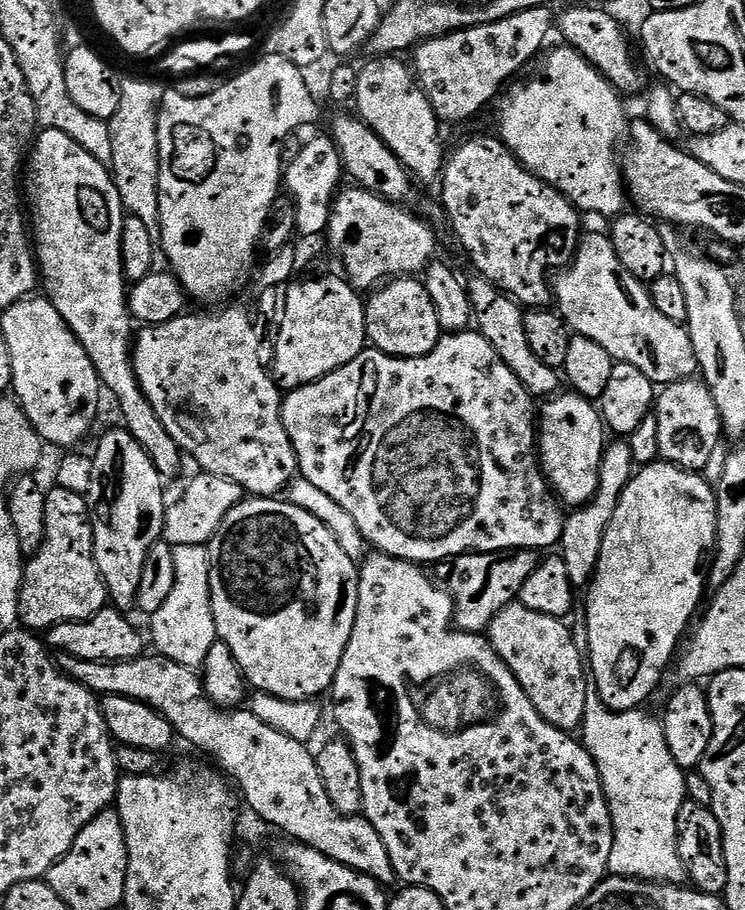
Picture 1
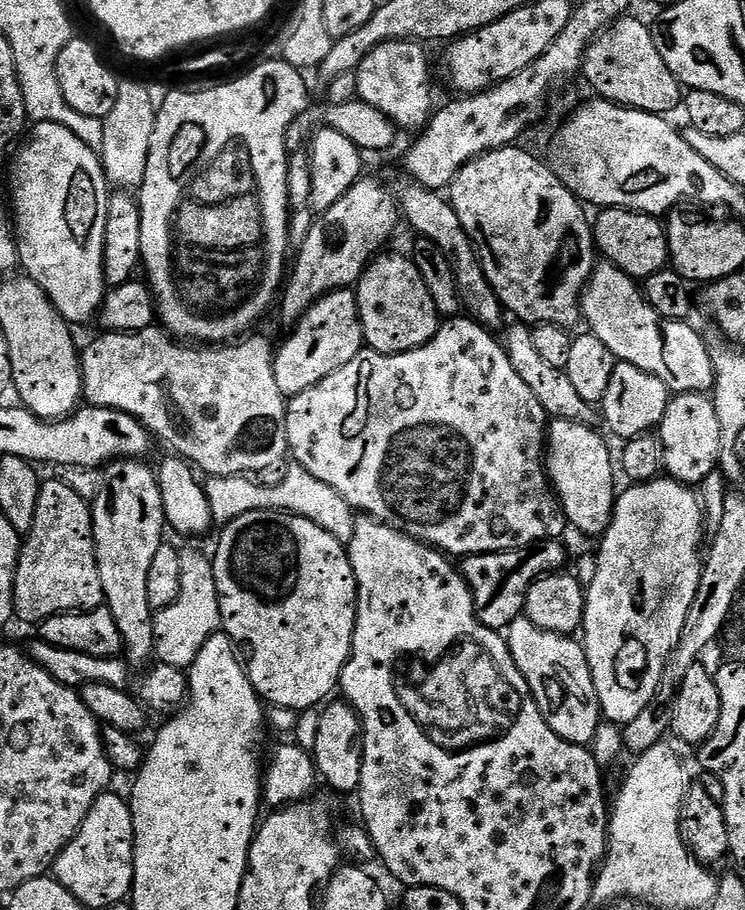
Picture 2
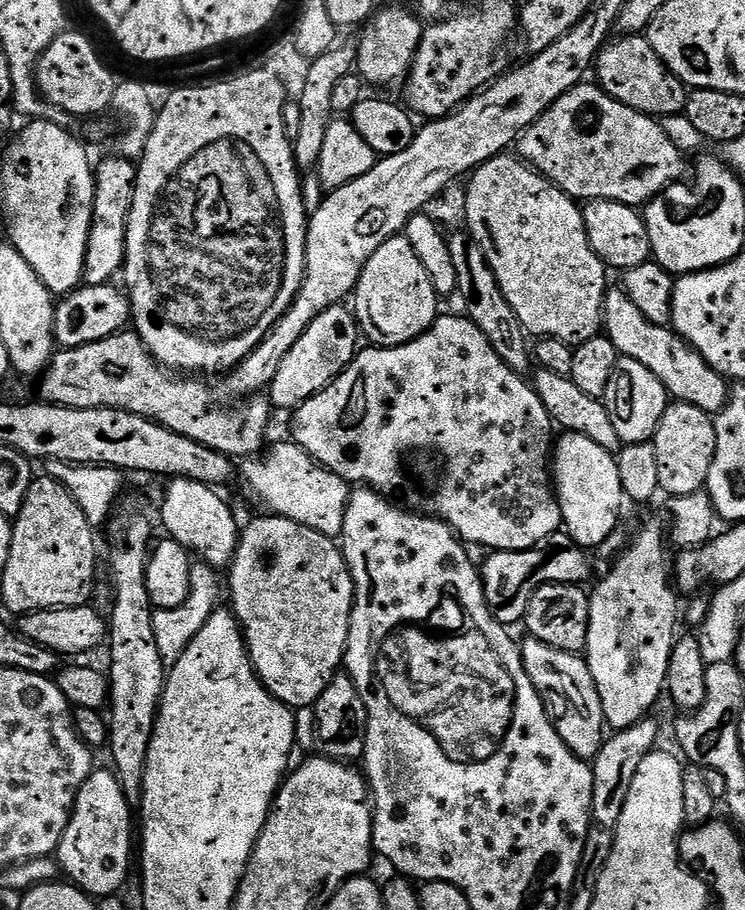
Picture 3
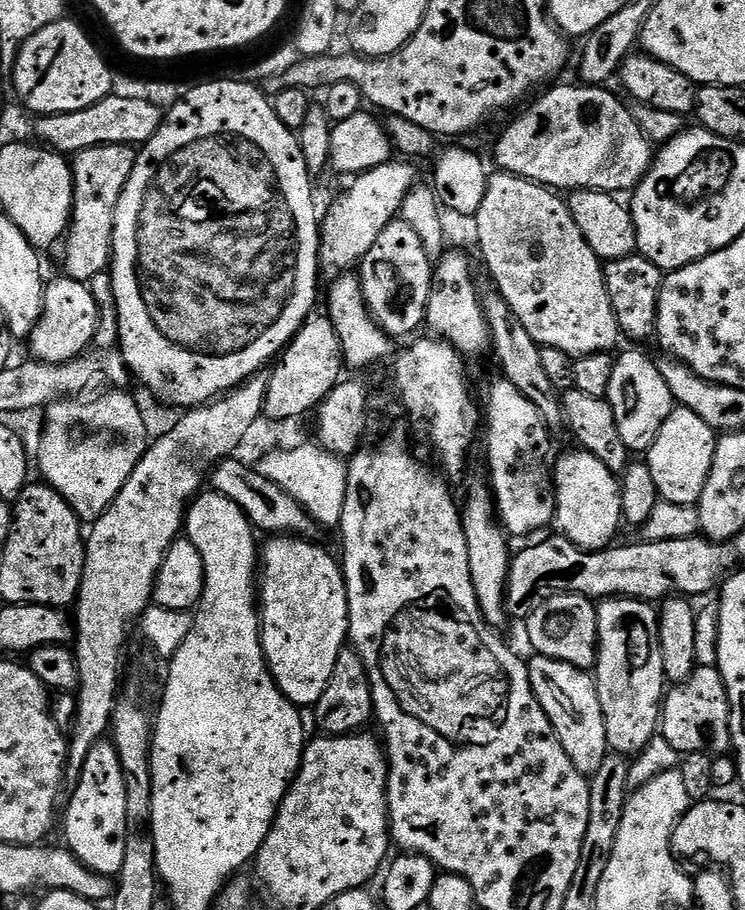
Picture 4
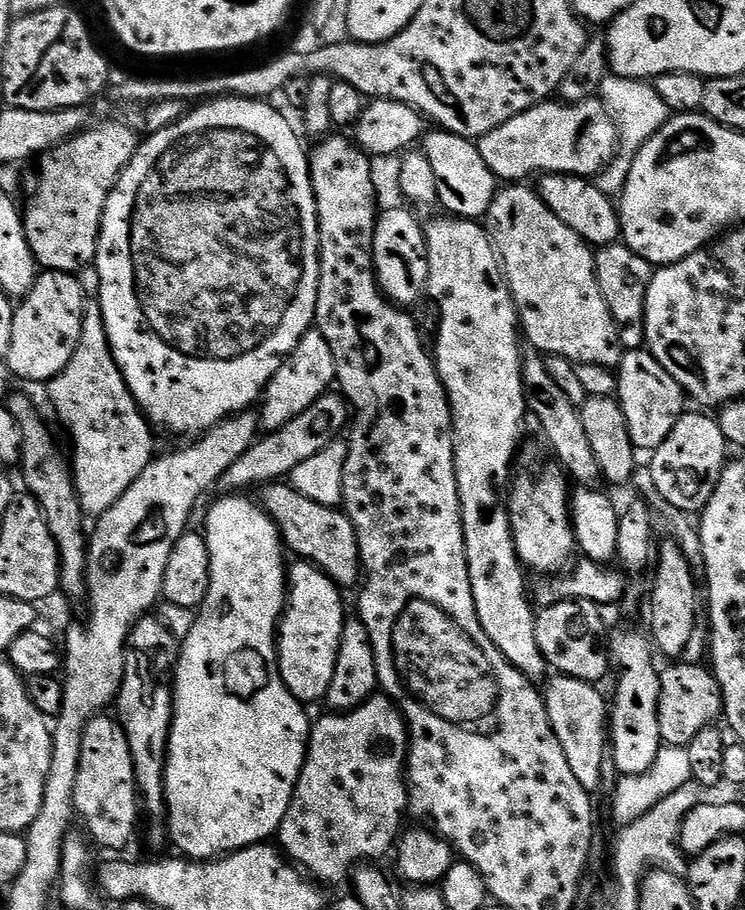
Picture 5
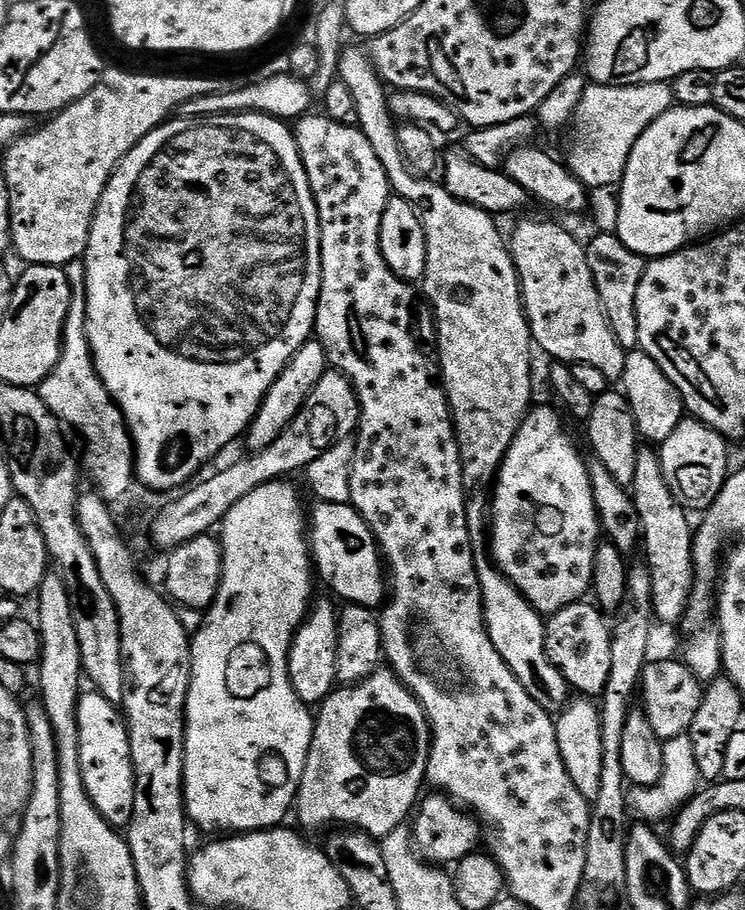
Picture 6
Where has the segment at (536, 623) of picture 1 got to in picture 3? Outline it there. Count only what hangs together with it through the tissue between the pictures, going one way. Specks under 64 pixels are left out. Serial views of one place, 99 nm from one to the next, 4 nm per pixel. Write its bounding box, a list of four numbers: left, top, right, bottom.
[519,638,606,762]

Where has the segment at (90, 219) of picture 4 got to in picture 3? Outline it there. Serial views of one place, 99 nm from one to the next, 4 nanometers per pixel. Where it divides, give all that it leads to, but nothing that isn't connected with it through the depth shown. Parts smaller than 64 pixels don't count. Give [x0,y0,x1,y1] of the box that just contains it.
[84,154,137,285]

